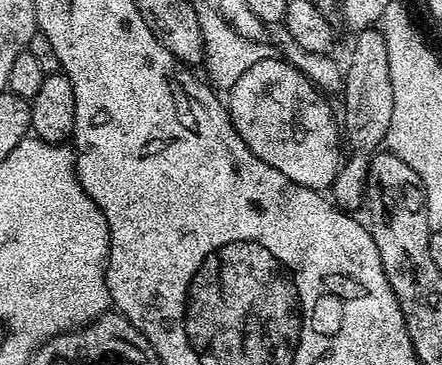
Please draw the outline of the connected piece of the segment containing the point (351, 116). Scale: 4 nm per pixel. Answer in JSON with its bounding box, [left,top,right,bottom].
[344,28,392,151]

